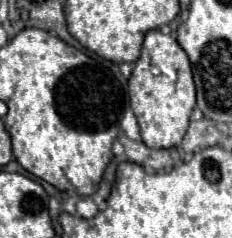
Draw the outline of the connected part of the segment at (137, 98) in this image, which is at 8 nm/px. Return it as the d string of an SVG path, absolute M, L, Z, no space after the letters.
M158 29L146 33L142 55L130 75L128 93L132 111L142 131L142 141L150 149L176 147L188 129L188 121L196 105L196 89L188 55L172 35L164 35Z

